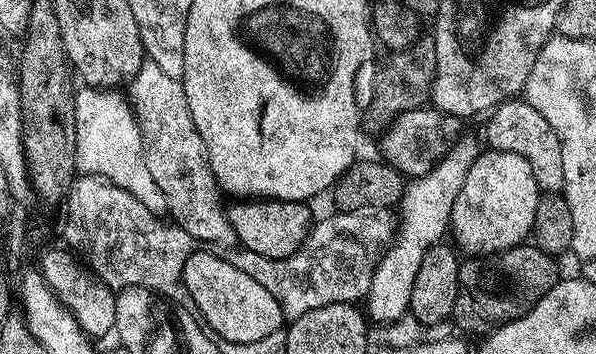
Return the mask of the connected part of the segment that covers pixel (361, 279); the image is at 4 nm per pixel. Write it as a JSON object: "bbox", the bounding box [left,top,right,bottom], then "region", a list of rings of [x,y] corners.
{"bbox":[218,208,396,321],"region":[[[362,208],[358,210],[337,211],[313,225],[308,238],[302,248],[290,257],[274,258],[261,256],[258,252],[250,252],[249,249],[240,246],[221,246],[218,255],[223,260],[228,260],[230,265],[241,272],[248,280],[255,280],[263,290],[270,292],[287,321],[296,320],[302,314],[306,314],[314,308],[330,305],[332,303],[357,303],[368,295],[376,265],[382,252],[382,245],[389,243],[394,236],[396,220],[390,208]]]}

